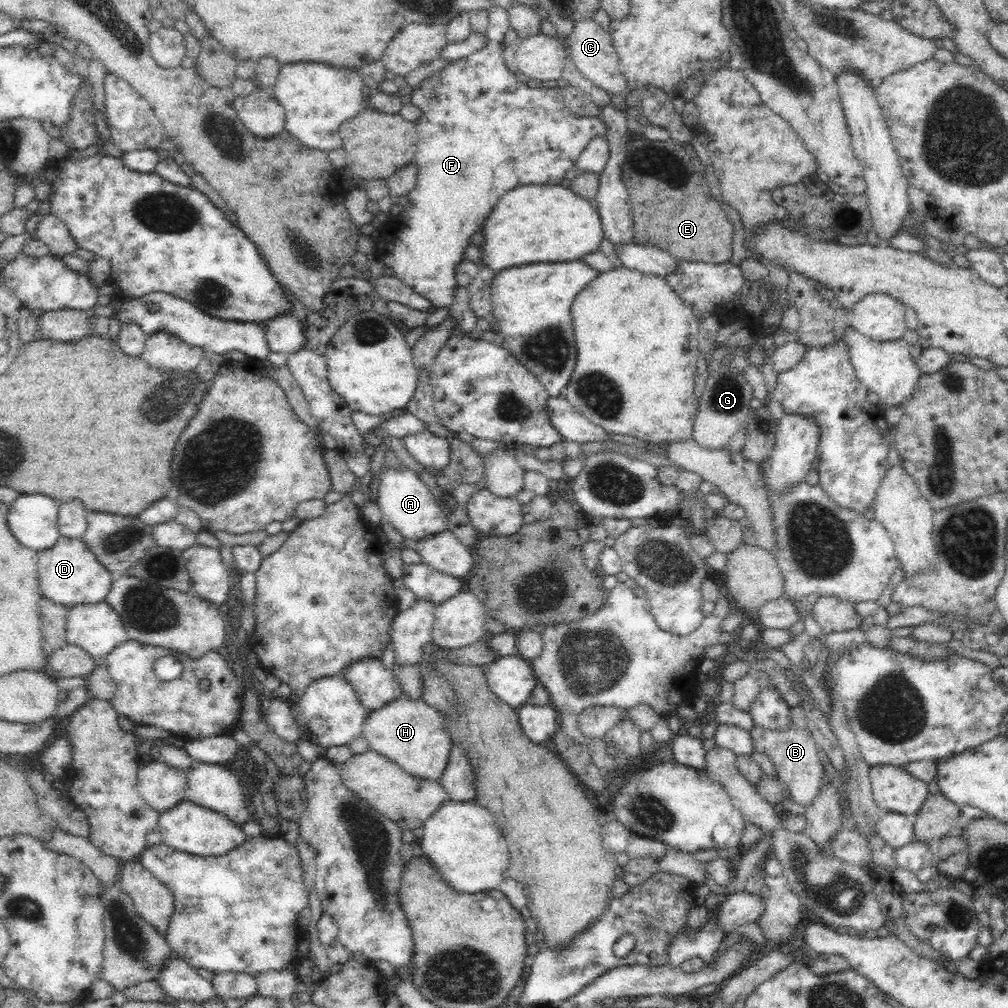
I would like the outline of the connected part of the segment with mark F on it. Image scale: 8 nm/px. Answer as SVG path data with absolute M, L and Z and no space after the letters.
M490 6L489 24L485 30L486 46L474 54L448 61L443 70L422 80L410 93L410 102L420 108L422 116L414 124L418 131L414 155L417 181L407 193L407 202L392 220L397 229L390 230L392 242L384 248L384 265L394 270L394 276L411 286L414 292L430 300L435 307L449 307L459 287L455 268L464 259L464 250L471 244L470 236L480 232L494 200L500 200L510 189L526 184L560 184L566 171L575 166L578 156L594 136L607 136L607 127L598 117L575 116L566 107L565 89L531 88L519 82L506 67L502 42L510 29L506 9Z

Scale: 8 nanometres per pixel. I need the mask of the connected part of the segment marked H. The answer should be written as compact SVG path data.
M402 694L394 702L368 713L361 736L368 740L369 750L375 751L392 760L402 770L426 780L439 781L449 761L452 752L452 739L446 728L444 718L422 699L410 699Z

